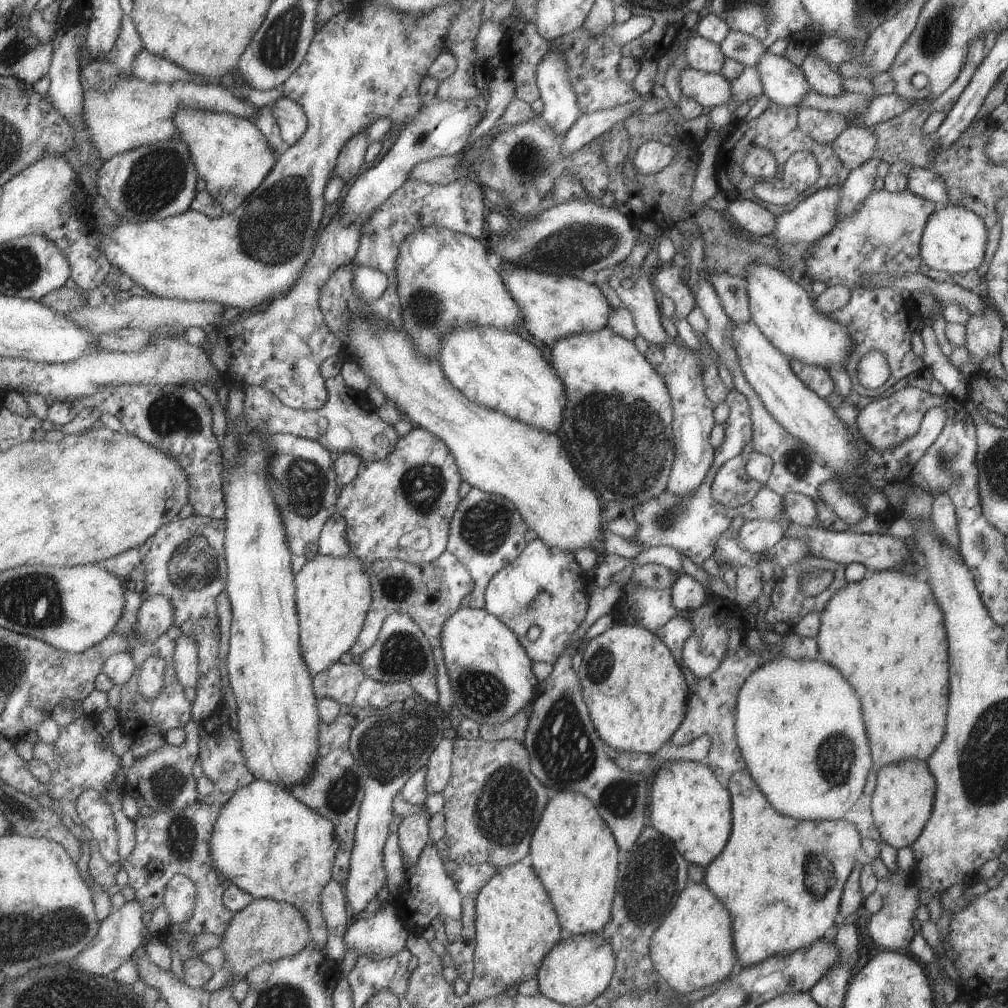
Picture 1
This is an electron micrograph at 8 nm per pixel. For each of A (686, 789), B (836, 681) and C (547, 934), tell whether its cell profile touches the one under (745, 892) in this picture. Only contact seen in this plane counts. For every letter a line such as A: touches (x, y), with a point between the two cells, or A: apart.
A: touches (731, 821)
B: touches (779, 811)
C: apart

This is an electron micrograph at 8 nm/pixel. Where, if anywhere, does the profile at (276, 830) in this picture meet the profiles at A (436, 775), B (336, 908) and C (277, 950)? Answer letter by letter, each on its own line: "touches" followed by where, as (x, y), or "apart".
A: apart
B: touches (320, 908)
C: touches (289, 904)

